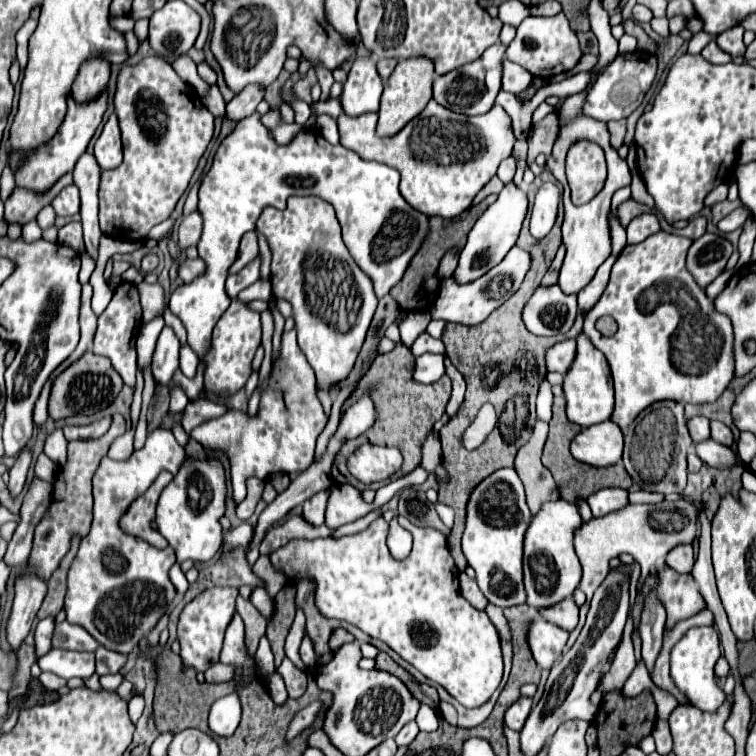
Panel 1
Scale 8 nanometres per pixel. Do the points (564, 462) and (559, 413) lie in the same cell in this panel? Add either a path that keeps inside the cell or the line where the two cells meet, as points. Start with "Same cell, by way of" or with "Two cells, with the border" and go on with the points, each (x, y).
Same cell, by way of (559, 439)

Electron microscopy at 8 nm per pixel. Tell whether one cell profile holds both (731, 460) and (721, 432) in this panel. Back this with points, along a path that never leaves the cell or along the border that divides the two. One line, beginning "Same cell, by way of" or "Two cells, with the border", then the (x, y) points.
Two cells, with the border (711, 438), (714, 441), (721, 443), (722, 445), (730, 446)

